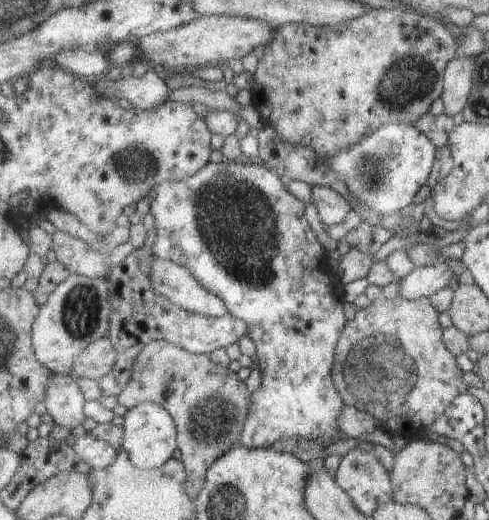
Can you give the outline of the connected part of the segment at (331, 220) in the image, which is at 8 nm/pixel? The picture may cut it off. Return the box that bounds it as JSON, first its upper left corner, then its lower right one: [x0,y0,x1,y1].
[312,186,353,226]

